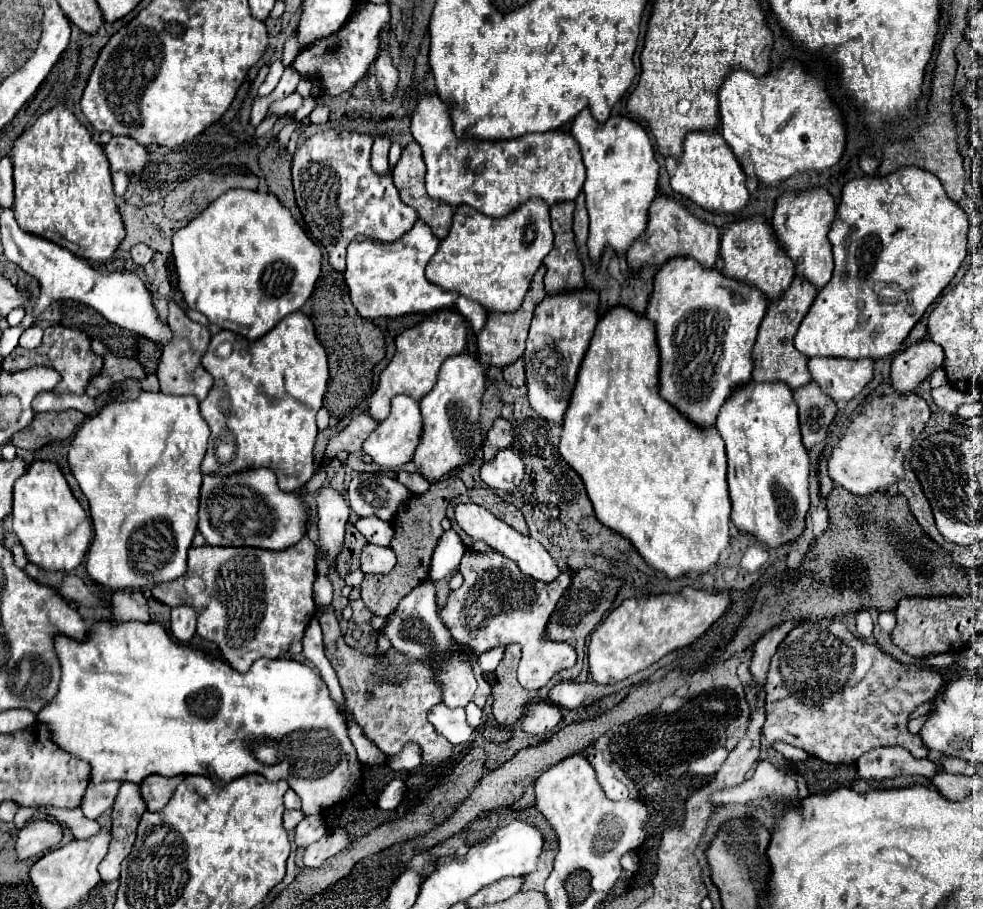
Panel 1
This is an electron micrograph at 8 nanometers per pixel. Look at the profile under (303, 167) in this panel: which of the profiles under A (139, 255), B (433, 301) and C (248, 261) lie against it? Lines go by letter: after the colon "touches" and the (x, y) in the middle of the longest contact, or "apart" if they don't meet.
A: apart
B: touches (373, 239)
C: touches (314, 239)

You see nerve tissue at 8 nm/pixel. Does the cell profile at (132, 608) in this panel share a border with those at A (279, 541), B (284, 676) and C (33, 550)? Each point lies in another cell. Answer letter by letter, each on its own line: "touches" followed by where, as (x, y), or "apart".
A: apart
B: touches (129, 621)
C: apart

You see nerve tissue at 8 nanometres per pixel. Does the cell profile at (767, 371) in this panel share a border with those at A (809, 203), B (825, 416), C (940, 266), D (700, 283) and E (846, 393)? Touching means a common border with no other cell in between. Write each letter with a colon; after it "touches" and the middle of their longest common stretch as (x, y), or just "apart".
A: touches (807, 279)
B: touches (803, 385)
C: touches (799, 326)
D: touches (755, 340)
E: touches (809, 370)

